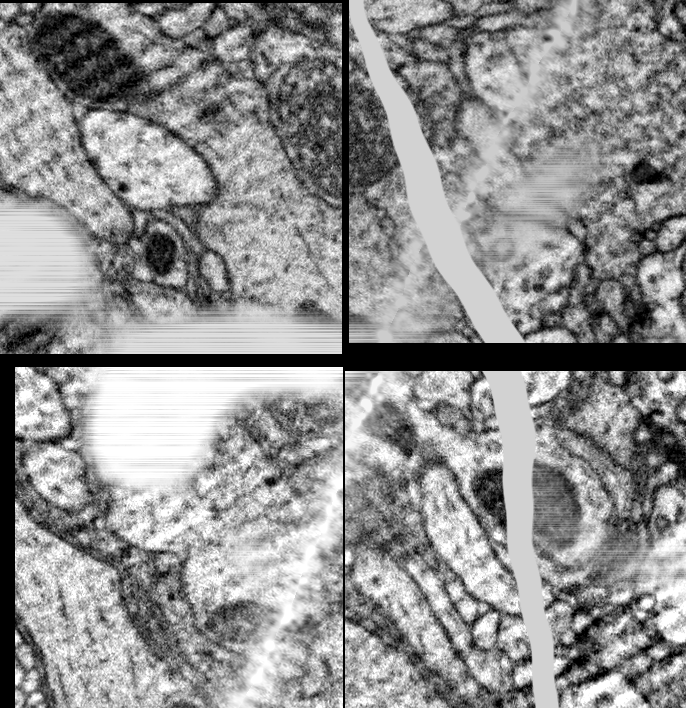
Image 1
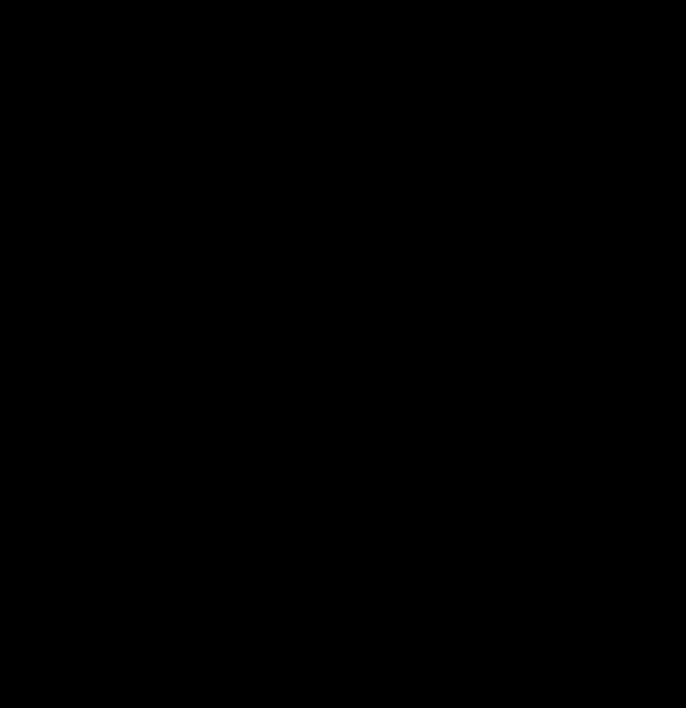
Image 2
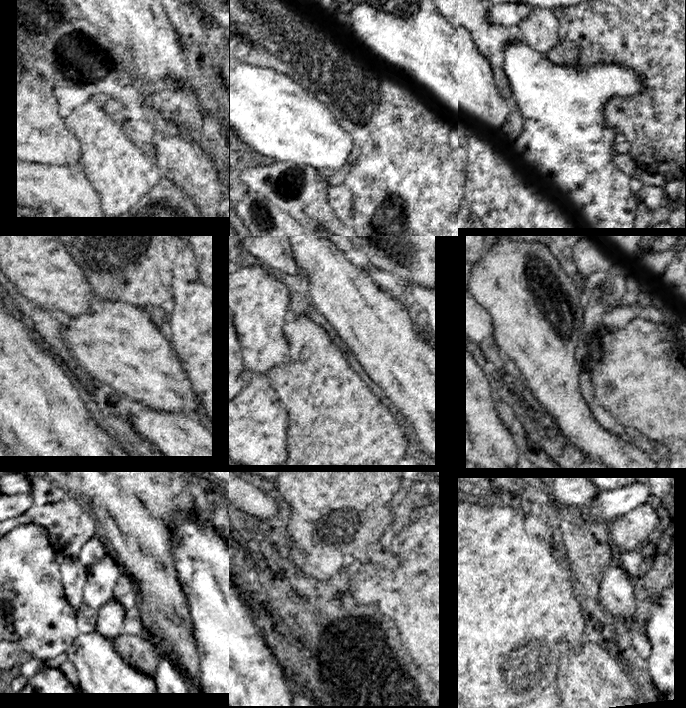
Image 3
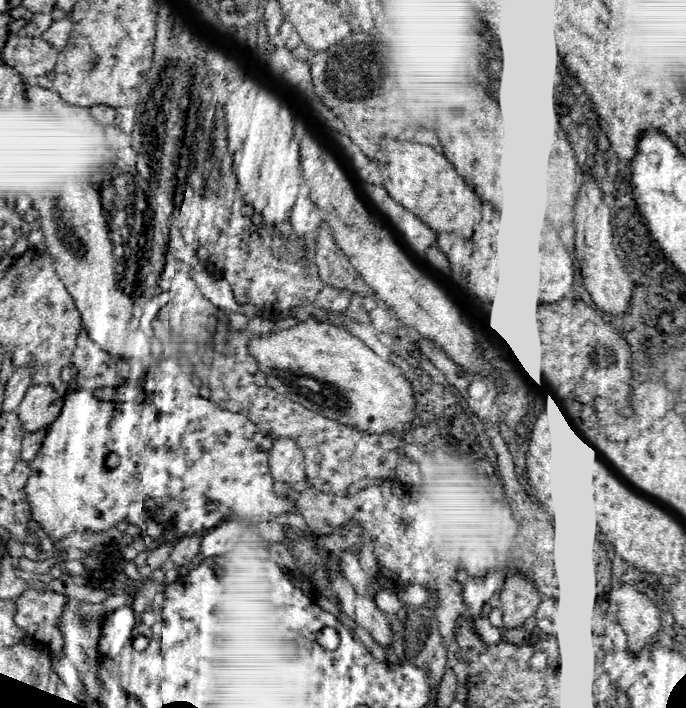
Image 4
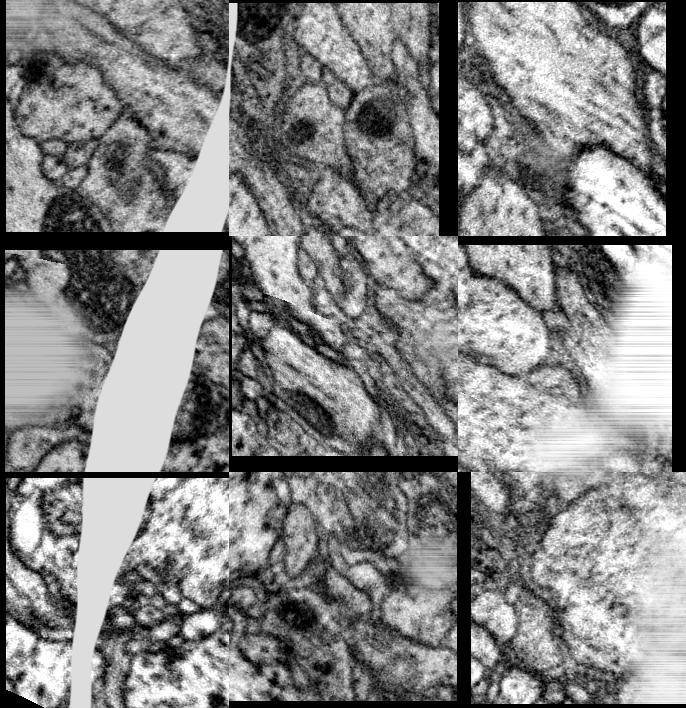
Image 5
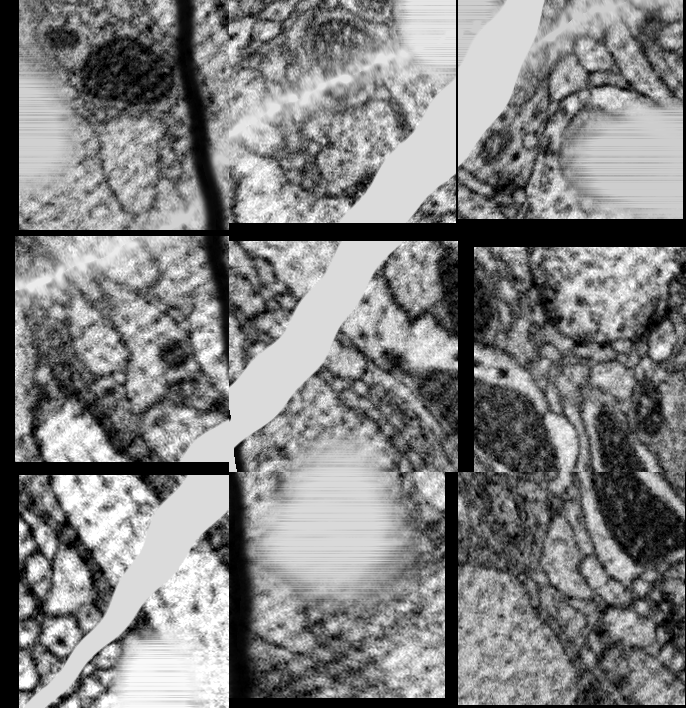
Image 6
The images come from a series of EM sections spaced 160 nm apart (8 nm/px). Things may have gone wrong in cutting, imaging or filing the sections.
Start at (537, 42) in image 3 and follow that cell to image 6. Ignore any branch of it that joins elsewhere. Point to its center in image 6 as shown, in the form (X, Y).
(567, 77)

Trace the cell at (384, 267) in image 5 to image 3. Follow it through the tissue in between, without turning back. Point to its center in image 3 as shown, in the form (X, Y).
(258, 303)

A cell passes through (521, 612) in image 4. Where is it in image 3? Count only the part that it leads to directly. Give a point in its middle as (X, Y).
(628, 531)

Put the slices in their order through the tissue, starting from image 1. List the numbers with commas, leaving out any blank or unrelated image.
1, 3, 4, 5, 6

